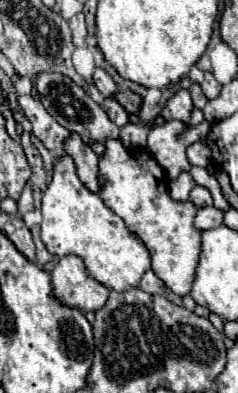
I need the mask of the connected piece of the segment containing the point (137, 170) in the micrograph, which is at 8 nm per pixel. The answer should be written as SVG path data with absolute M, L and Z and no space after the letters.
M109 140L107 152L99 162L99 174L105 180L101 190L103 202L125 220L131 234L135 234L151 256L151 270L177 296L191 290L195 266L201 252L201 234L193 228L197 208L191 202L173 202L169 198L169 178L163 168L143 148L129 150L121 140Z

